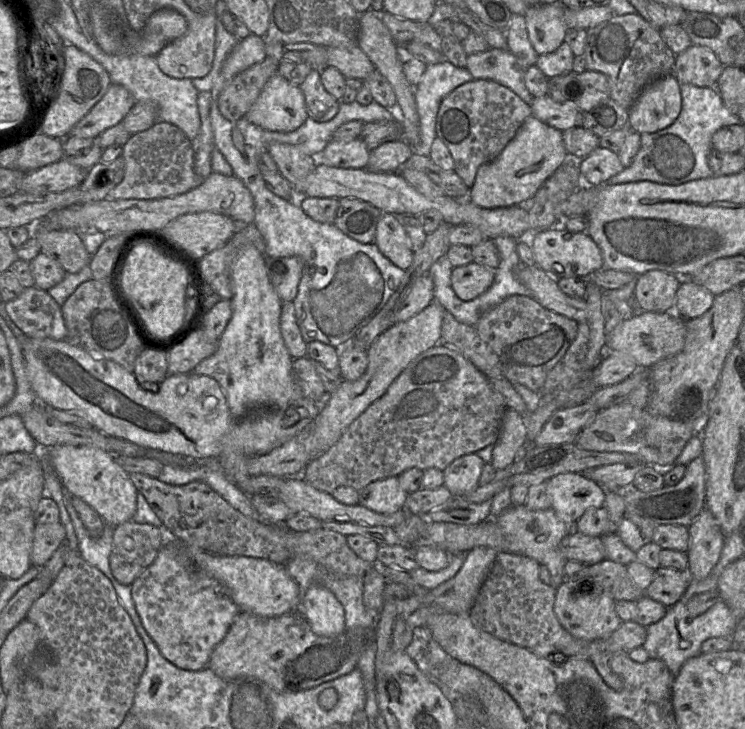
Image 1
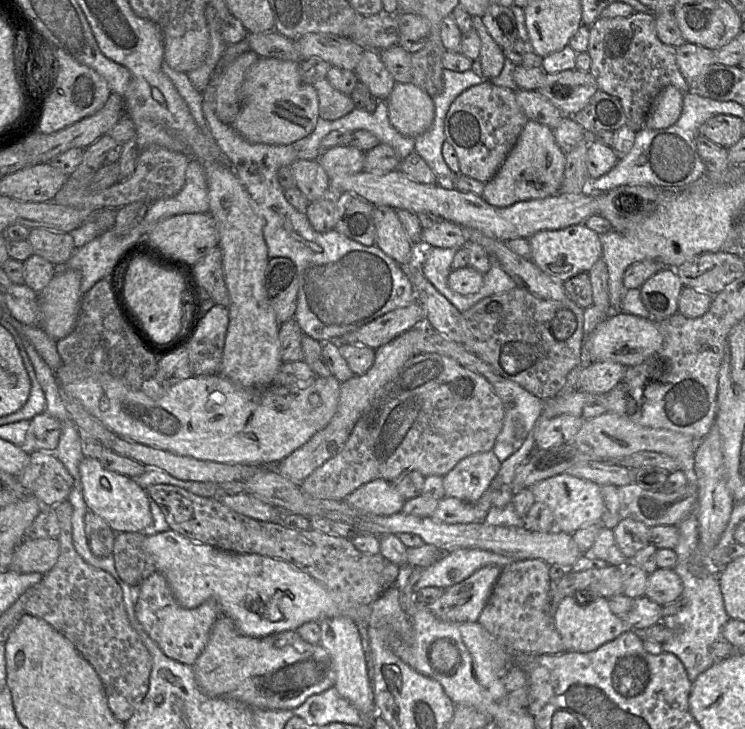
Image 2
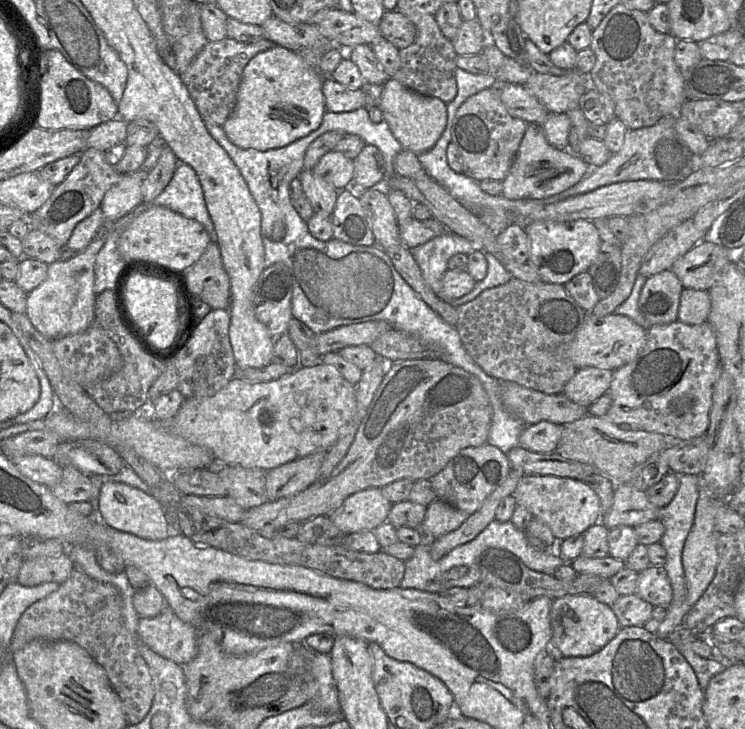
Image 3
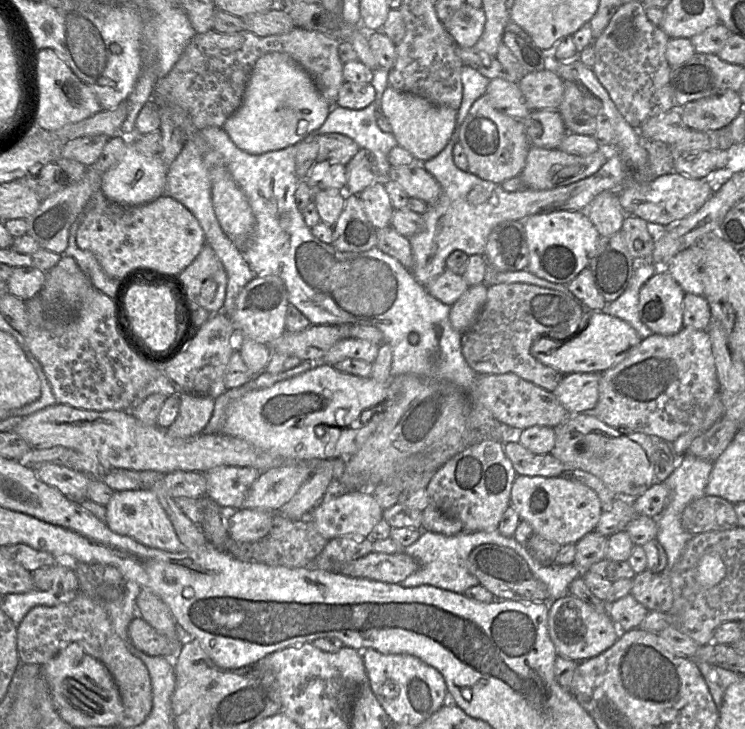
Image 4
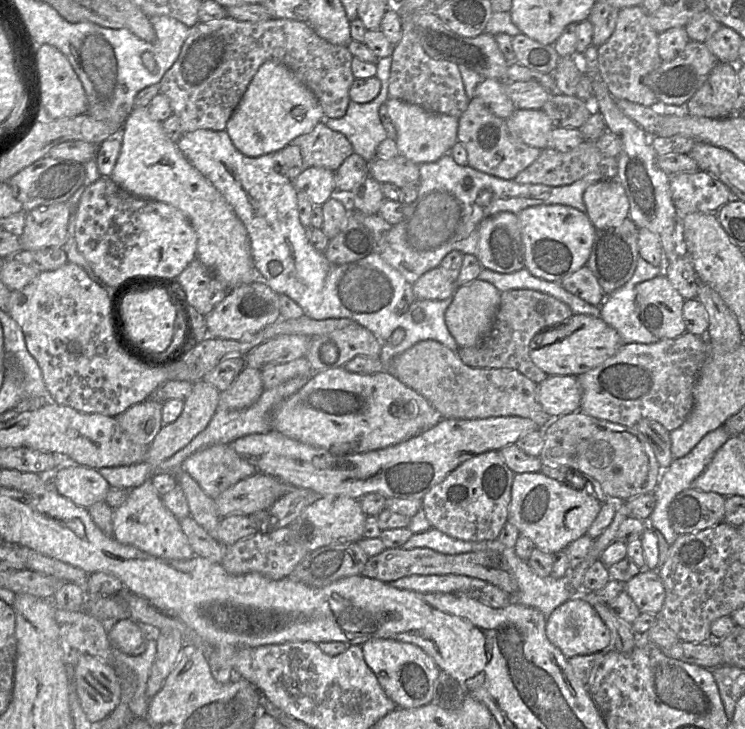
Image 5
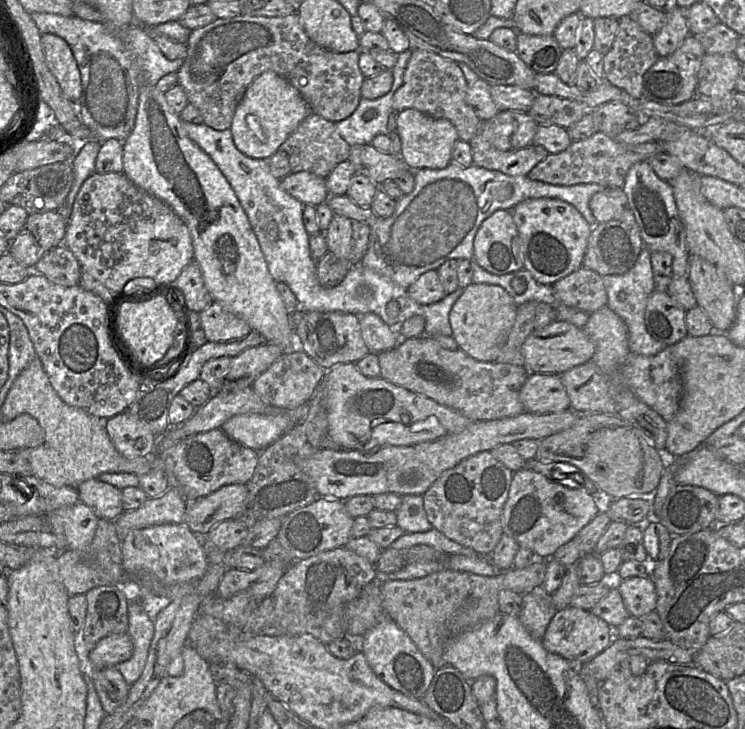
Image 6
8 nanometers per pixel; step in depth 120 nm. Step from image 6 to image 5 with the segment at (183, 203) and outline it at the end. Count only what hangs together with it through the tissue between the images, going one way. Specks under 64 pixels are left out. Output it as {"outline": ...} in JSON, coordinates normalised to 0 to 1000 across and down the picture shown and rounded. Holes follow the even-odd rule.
{"outline":[[[188,147],[188,148],[180,148],[173,159],[170,160],[169,166],[165,170],[164,177],[161,178],[162,189],[162,204],[157,217],[157,221],[154,224],[154,228],[152,230],[152,235],[146,244],[156,251],[161,258],[170,262],[172,265],[193,273],[203,273],[209,274],[213,277],[219,277],[223,280],[227,280],[239,288],[242,288],[255,303],[258,311],[260,313],[263,322],[264,322],[264,355],[275,365],[278,366],[283,373],[286,373],[297,385],[302,388],[306,396],[315,395],[322,391],[328,390],[336,390],[341,387],[353,387],[354,381],[348,374],[348,372],[344,369],[340,361],[338,350],[337,350],[337,339],[336,339],[336,328],[333,318],[328,310],[328,307],[323,305],[323,302],[318,298],[315,291],[313,289],[311,284],[305,278],[302,272],[298,269],[298,266],[285,254],[285,251],[274,243],[264,232],[262,232],[247,215],[244,209],[240,206],[236,196],[231,195],[220,182],[220,178],[217,176],[217,167],[205,165],[199,154],[197,147]]]}

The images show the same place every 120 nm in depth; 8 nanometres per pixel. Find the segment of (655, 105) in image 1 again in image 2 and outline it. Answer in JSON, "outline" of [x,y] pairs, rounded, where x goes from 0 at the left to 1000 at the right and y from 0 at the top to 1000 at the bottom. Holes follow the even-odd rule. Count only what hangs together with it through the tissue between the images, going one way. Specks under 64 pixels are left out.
{"outline":[[[906,118],[890,121],[871,150],[866,173],[871,177],[890,177],[902,173],[917,151],[918,128]]]}

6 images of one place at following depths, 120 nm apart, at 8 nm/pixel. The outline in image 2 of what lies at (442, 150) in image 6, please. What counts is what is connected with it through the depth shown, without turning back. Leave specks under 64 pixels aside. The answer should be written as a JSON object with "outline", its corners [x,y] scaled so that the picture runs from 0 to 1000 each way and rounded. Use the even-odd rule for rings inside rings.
{"outline":[[[533,112],[517,139],[525,170],[544,187],[558,189],[572,181],[583,166],[581,134],[553,112]]]}

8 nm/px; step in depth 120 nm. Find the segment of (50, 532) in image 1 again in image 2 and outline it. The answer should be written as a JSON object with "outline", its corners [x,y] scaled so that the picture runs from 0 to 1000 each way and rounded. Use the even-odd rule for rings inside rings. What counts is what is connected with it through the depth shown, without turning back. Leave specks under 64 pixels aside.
{"outline":[[[34,738],[20,752],[12,782],[24,786],[44,785],[60,789],[75,774],[78,764],[78,739]]]}

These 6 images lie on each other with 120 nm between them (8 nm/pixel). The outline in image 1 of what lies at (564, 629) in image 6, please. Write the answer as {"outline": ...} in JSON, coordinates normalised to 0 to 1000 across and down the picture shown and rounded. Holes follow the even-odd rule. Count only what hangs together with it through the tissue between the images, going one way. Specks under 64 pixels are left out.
{"outline":[[[758,794],[745,812],[744,841],[753,859],[768,872],[797,878],[820,870],[835,855],[826,838],[826,826],[804,801],[789,797],[777,802],[769,796]]]}

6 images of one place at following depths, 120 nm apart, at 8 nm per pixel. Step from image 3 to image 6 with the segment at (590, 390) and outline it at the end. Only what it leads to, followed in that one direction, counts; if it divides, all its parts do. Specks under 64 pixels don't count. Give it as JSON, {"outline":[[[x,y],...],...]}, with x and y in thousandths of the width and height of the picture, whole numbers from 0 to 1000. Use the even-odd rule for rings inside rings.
{"outline":[[[710,512],[698,534],[697,547],[705,565],[750,567],[765,561],[761,536],[748,513]]]}

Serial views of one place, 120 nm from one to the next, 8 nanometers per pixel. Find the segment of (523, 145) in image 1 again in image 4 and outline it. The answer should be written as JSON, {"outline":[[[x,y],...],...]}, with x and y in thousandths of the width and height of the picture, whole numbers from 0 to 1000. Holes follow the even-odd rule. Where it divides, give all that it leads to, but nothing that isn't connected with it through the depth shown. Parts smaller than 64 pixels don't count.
{"outline":[[[713,200],[705,228],[698,237],[703,258],[737,261],[761,255],[799,239],[815,221],[816,206],[804,204],[788,214],[773,214],[758,210],[752,204],[730,204]]]}

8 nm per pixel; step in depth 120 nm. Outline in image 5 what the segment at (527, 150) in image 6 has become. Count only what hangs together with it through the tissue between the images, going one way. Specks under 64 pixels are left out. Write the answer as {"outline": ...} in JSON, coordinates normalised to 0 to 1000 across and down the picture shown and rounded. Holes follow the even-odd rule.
{"outline":[[[643,134],[631,137],[628,148],[616,160],[615,195],[620,196],[628,213],[628,228],[677,246],[690,247],[691,243],[714,226],[728,206],[709,200],[689,189],[679,165],[664,159]]]}

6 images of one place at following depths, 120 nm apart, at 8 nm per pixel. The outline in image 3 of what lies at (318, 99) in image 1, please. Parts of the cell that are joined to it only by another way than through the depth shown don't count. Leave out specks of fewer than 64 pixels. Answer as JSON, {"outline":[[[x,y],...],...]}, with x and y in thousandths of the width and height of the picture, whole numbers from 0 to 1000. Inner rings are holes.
{"outline":[[[435,106],[432,125],[436,134],[438,152],[475,152],[490,143],[490,122],[468,121],[444,106]]]}

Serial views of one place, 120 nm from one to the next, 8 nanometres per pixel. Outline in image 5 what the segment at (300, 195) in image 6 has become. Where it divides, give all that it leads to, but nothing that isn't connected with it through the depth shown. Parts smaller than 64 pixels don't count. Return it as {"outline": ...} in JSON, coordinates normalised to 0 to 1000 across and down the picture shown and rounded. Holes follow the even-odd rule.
{"outline":[[[413,229],[392,248],[400,263],[409,265],[421,281],[434,281],[451,267],[450,235]]]}

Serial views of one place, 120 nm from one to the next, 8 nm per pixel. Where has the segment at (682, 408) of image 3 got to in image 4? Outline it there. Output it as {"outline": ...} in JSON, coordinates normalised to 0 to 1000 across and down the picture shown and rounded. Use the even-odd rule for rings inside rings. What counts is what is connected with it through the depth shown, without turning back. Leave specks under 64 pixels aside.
{"outline":[[[917,449],[905,460],[877,457],[836,494],[805,512],[804,543],[796,568],[842,594],[866,594],[902,608],[940,580],[958,543],[964,523],[949,453]]]}

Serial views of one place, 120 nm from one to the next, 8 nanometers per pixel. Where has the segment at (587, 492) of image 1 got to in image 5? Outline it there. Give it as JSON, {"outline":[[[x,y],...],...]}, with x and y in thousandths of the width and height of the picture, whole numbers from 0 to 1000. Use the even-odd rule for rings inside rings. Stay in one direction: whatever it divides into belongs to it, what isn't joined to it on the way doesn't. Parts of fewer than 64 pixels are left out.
{"outline":[[[726,646],[691,650],[682,700],[682,716],[729,757],[744,760],[787,734],[808,690],[793,676],[769,671]]]}

